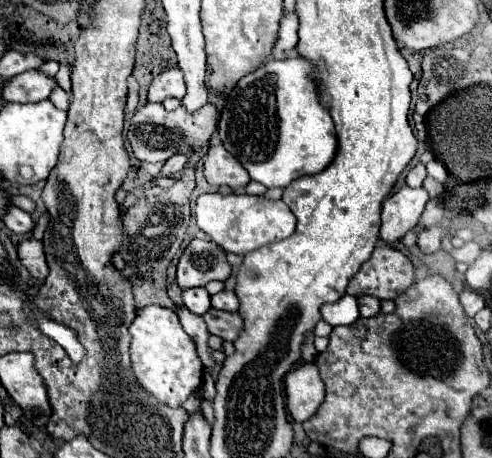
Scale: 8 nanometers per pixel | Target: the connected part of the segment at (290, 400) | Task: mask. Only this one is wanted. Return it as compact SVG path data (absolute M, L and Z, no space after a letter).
M300 363L284 377L286 409L296 423L310 419L324 401L324 383L314 363Z

